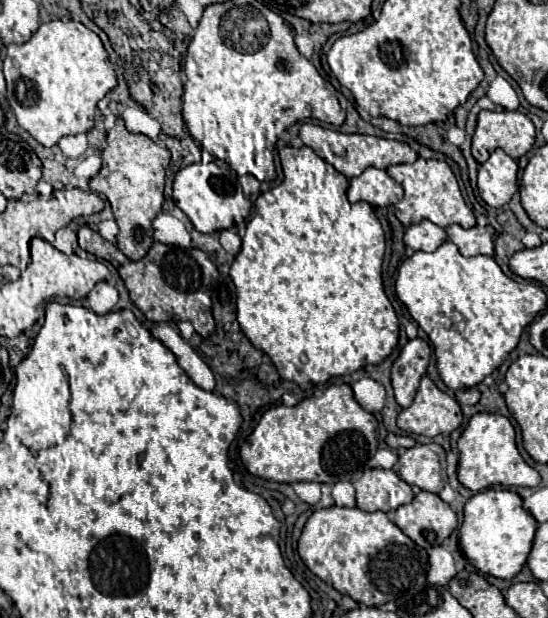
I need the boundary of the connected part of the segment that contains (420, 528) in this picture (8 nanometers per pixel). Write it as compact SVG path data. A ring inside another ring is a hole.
M420 491L408 505L398 507L392 521L424 549L442 545L458 525L450 505L430 491Z

